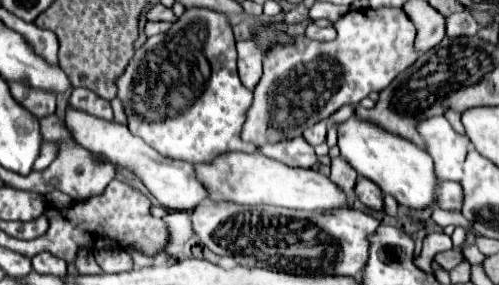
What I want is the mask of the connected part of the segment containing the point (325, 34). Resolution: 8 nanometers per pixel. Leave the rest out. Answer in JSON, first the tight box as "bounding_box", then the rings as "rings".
{"bounding_box":[306,24,336,40],"rings":[[[310,24],[306,28],[306,36],[312,38],[312,40],[332,40],[332,38],[336,38],[336,30],[334,30],[332,24],[326,26],[326,28],[318,28],[316,24]]]}

